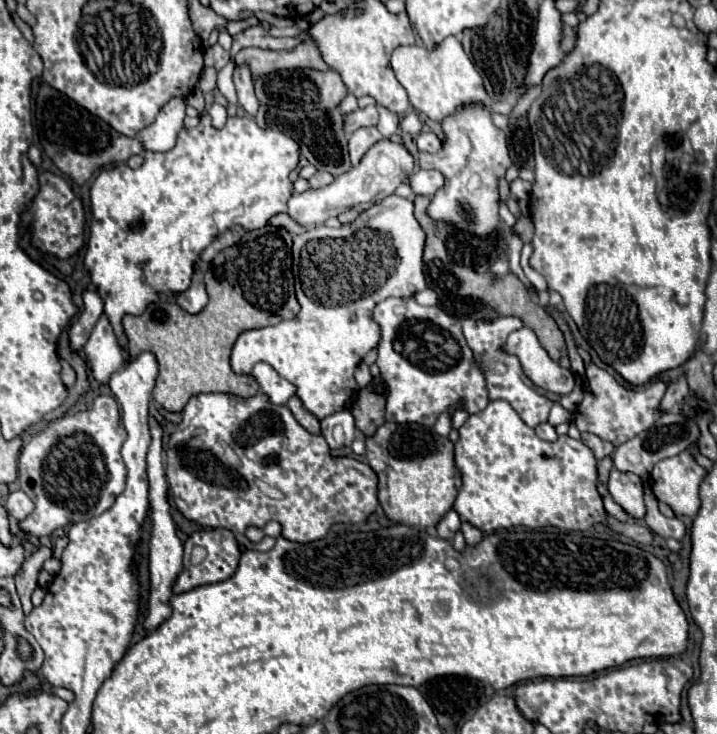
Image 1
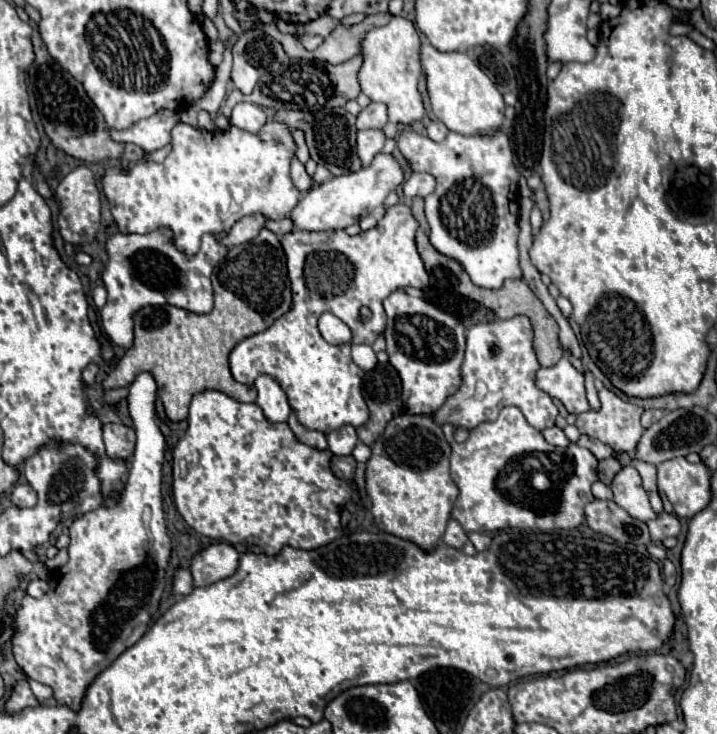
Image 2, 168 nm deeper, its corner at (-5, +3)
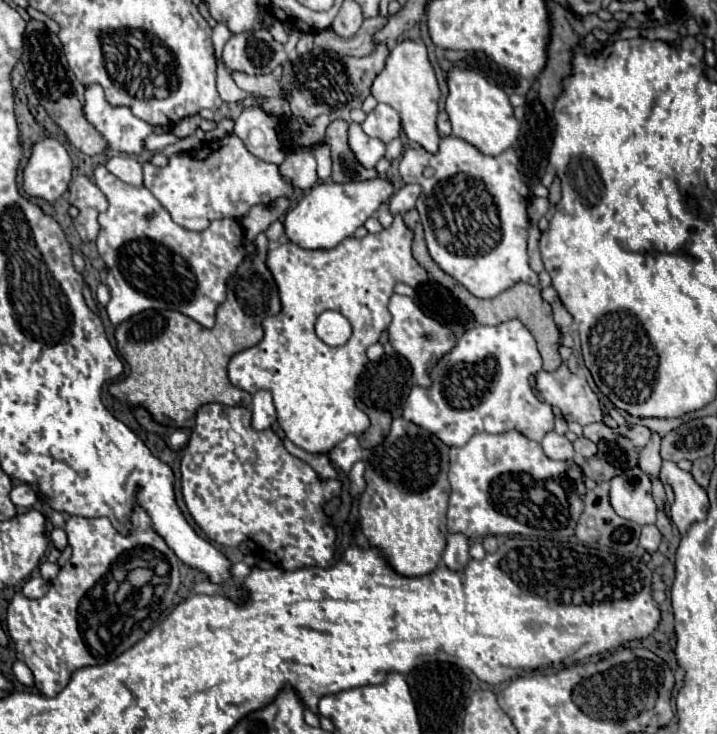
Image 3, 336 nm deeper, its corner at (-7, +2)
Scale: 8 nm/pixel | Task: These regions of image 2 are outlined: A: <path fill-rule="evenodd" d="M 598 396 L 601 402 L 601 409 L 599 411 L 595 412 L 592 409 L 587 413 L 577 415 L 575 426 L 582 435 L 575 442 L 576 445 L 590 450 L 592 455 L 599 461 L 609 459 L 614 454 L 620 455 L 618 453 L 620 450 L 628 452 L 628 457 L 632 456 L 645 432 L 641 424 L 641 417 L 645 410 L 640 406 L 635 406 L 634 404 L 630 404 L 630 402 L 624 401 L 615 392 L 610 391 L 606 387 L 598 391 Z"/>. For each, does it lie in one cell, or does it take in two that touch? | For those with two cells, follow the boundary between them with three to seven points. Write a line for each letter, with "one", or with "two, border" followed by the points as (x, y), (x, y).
A: two, border (582, 435), (584, 434), (603, 441), (614, 453)

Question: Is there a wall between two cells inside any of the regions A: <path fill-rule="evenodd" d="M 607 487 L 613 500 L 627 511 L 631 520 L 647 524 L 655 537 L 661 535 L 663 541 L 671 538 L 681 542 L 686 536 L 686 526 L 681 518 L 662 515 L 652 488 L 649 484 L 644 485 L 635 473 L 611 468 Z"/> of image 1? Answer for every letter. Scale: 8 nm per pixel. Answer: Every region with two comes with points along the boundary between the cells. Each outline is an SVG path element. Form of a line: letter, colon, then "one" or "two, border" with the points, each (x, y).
A: two, border (644, 485), (643, 502), (645, 513), (642, 522)

